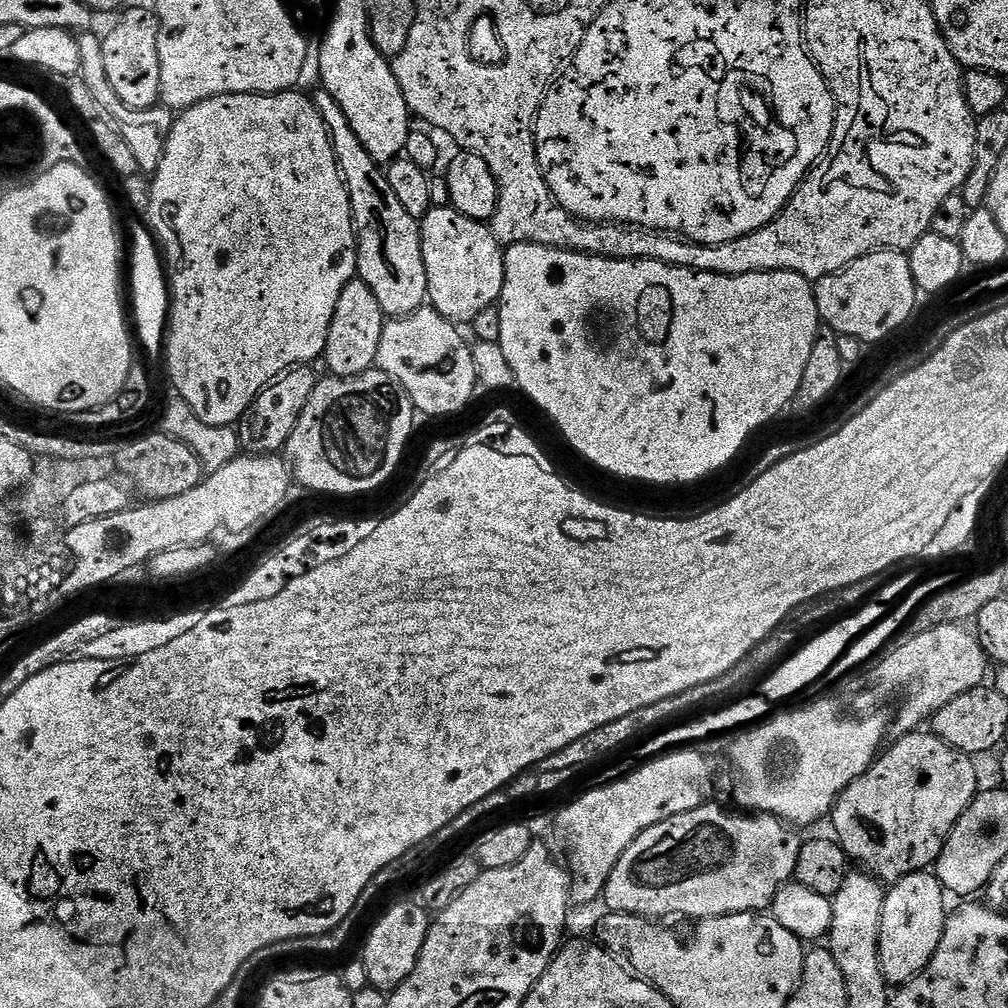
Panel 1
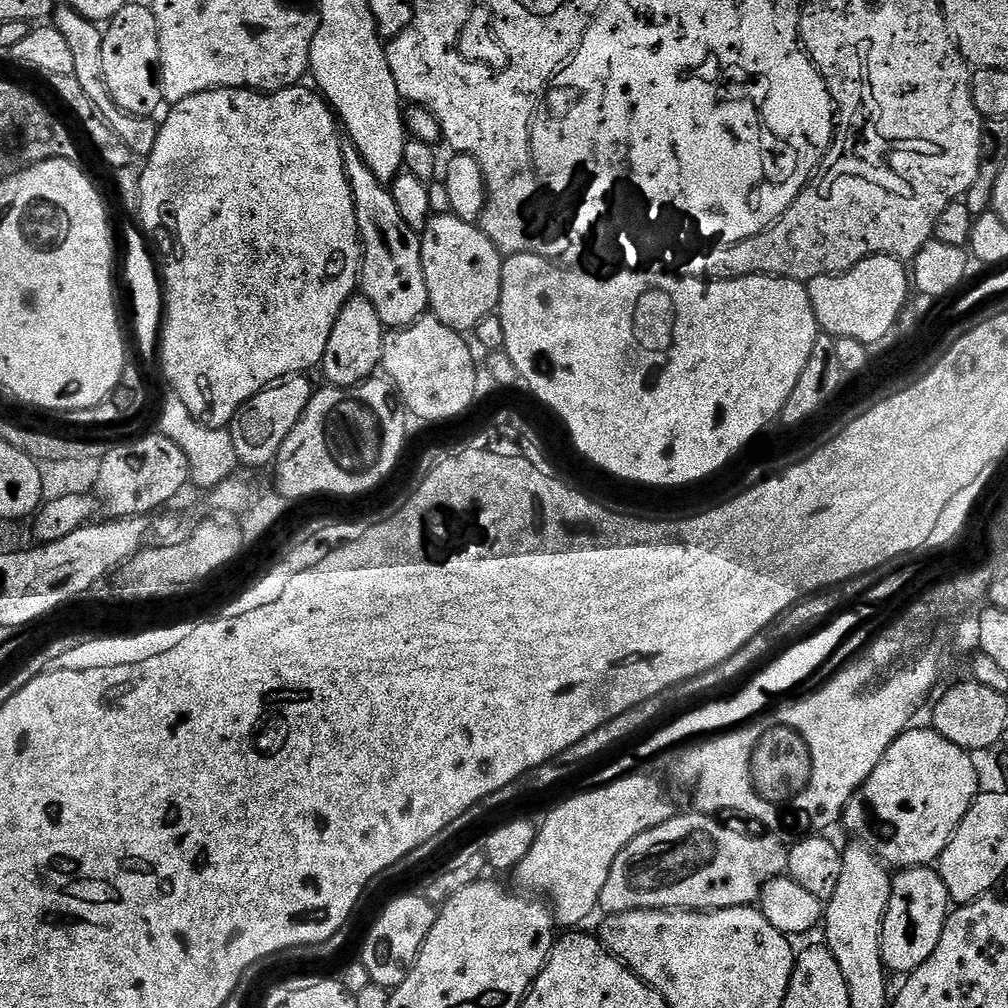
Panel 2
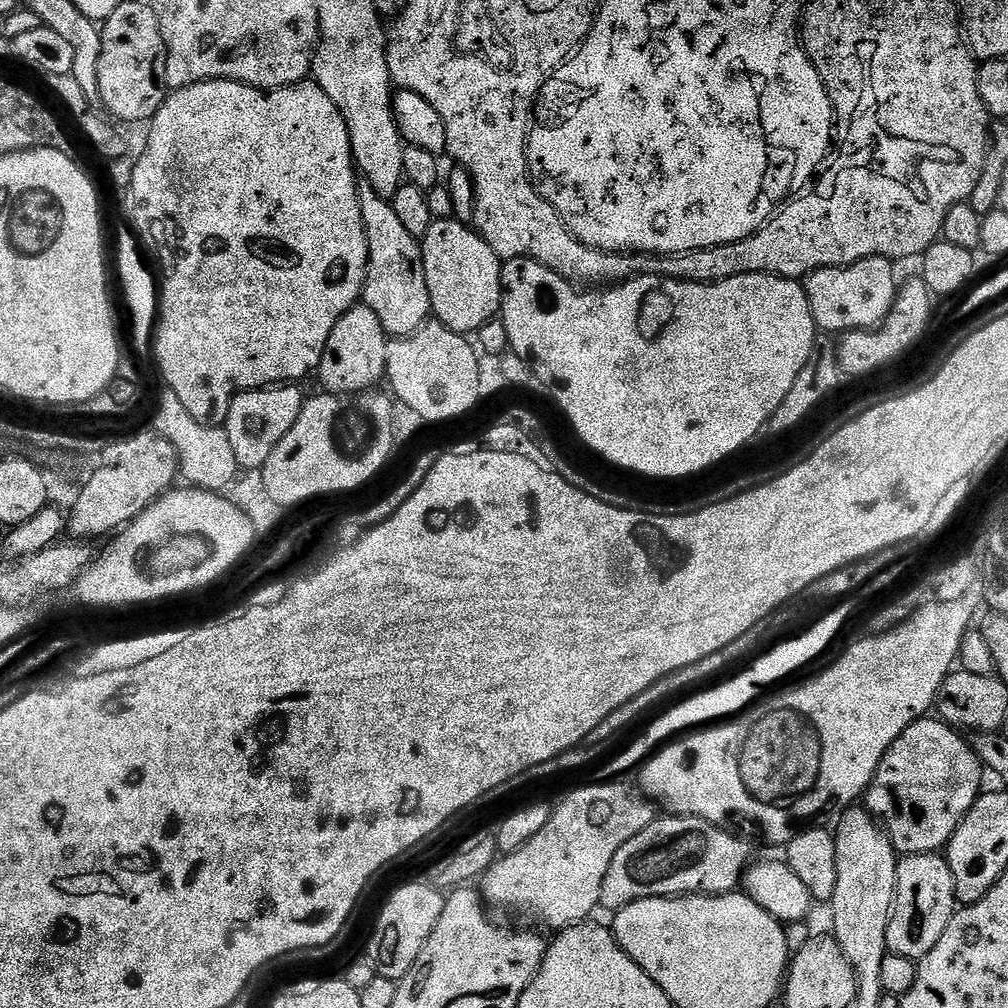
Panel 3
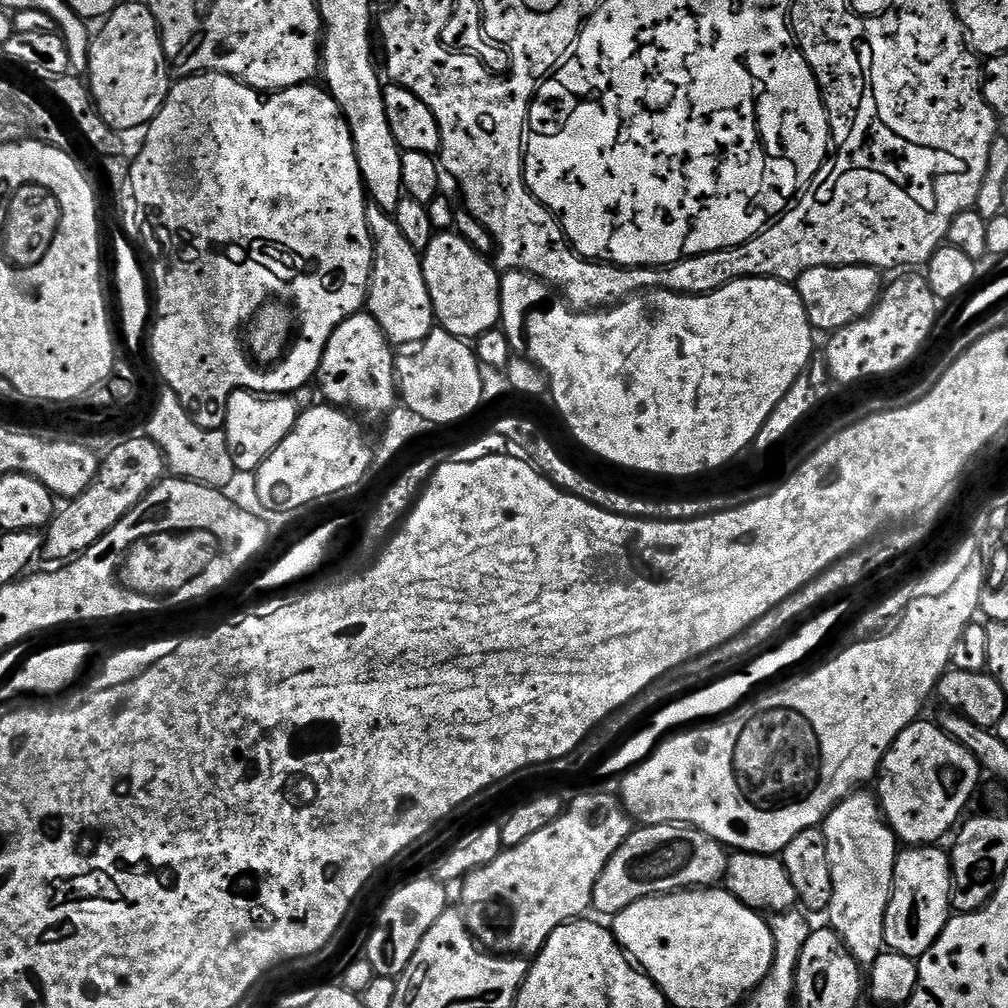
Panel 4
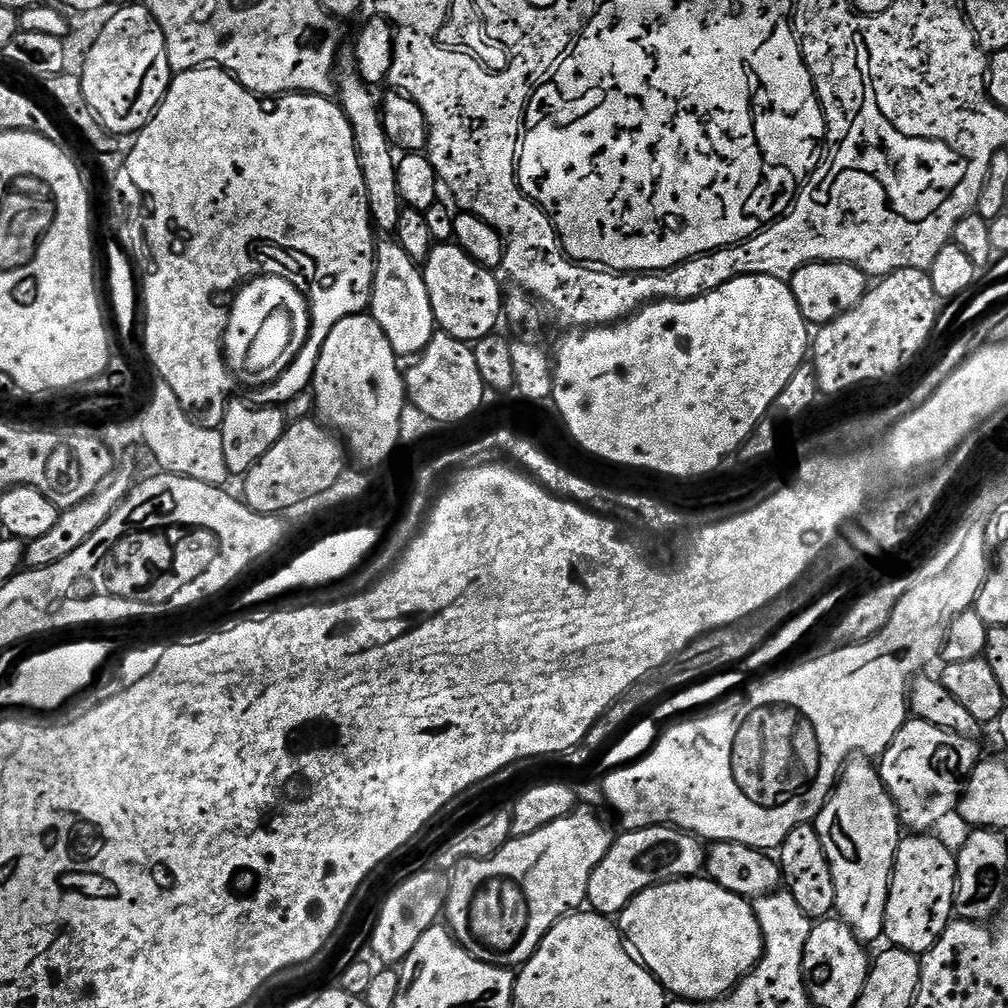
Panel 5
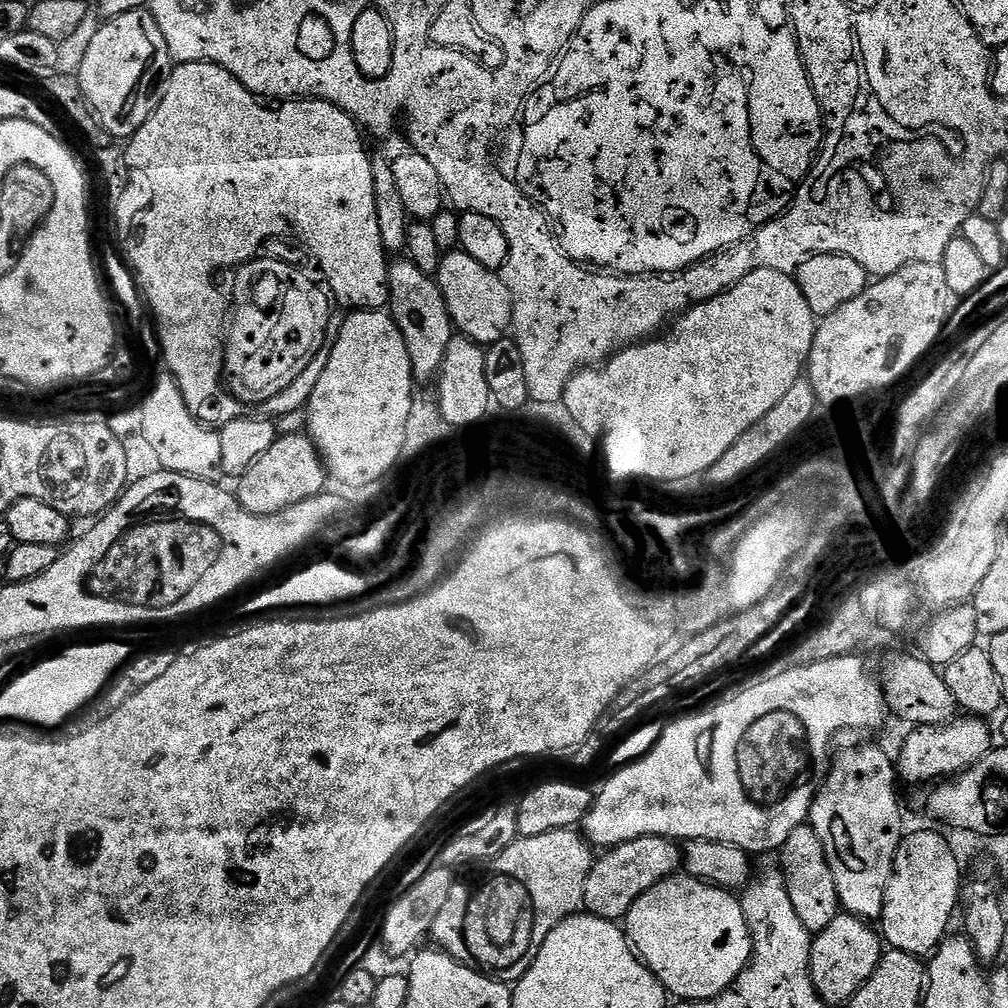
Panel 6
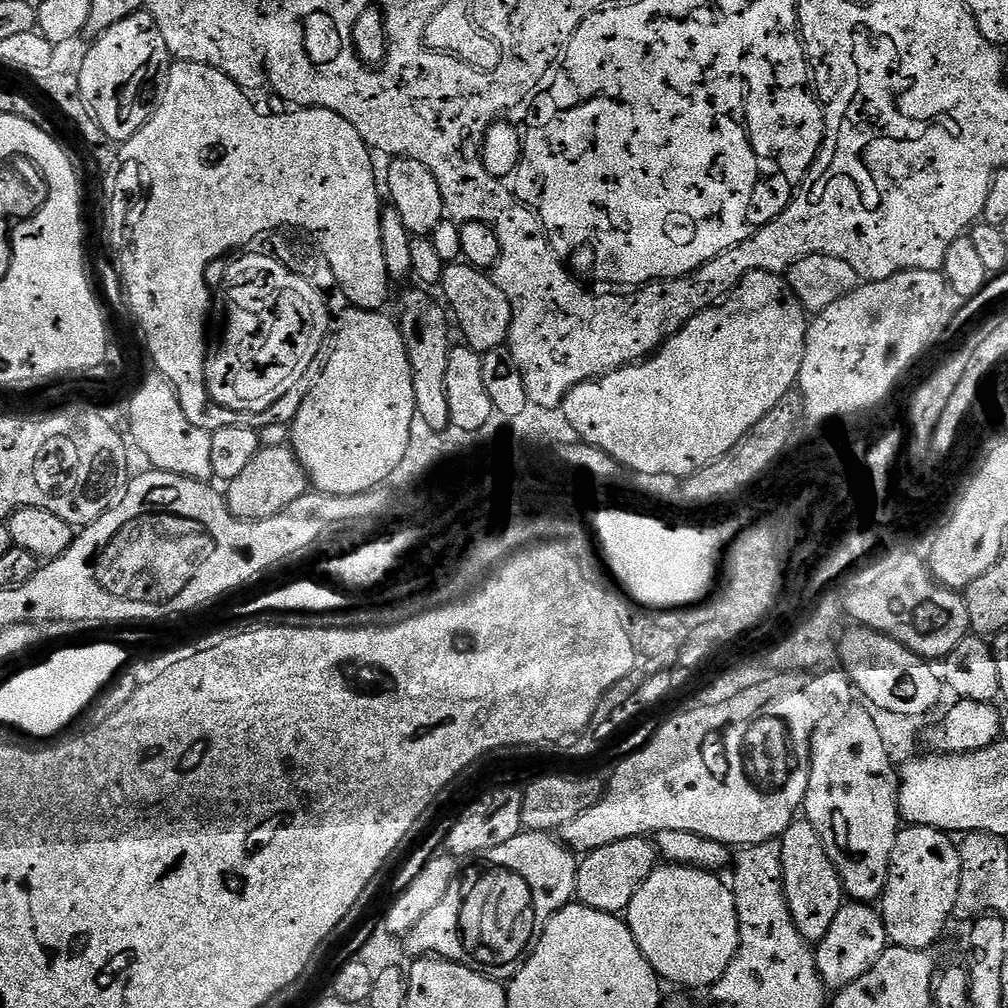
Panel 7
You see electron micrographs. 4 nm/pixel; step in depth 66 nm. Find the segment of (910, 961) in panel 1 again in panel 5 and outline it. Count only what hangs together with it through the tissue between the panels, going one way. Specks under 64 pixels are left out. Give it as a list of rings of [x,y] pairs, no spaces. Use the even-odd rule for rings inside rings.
[[[908,834],[901,839],[886,902],[884,936],[887,943],[913,954],[929,952],[954,916],[956,852],[932,835],[936,834]]]

